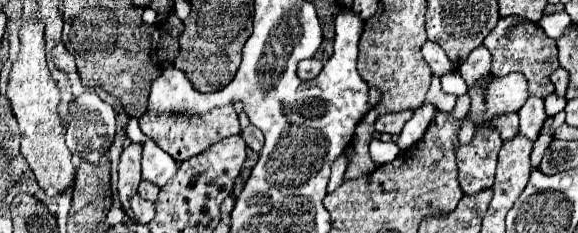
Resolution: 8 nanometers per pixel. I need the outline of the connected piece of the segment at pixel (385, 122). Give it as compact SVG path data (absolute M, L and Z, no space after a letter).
M398 111L398 113L386 113L382 117L376 119L374 129L378 133L390 133L390 135L398 135L404 127L404 123L412 117L412 111Z

